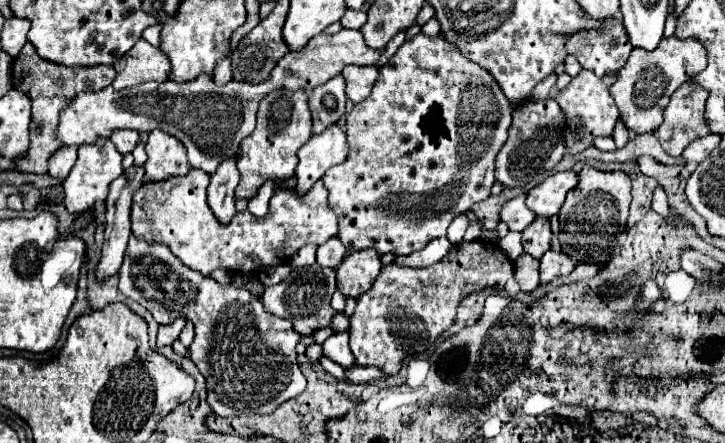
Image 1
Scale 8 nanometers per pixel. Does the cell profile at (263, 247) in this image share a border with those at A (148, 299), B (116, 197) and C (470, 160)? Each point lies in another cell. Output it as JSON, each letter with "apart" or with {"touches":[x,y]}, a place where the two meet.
{"A":{"touches":[151,242]},"B":{"touches":[130,208]},"C":{"touches":[330,207]}}

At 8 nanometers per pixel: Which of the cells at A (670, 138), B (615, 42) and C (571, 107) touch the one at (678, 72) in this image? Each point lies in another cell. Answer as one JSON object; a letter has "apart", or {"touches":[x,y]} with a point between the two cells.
{"A":{"touches":[668,103]},"B":{"touches":[625,62]},"C":{"touches":[612,97]}}

